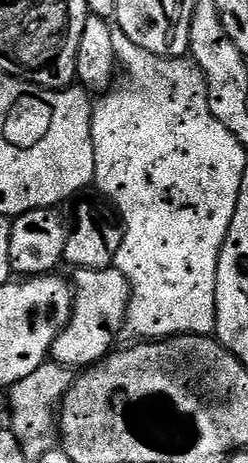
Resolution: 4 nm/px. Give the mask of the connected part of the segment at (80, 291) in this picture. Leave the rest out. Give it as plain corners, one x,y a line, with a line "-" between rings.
113,269
75,270
73,274
74,308
70,310
70,320
67,321
66,327
58,332
51,346
49,358
60,366
85,369
93,367
115,350
114,338
119,338
122,324
126,321
131,293
125,277

